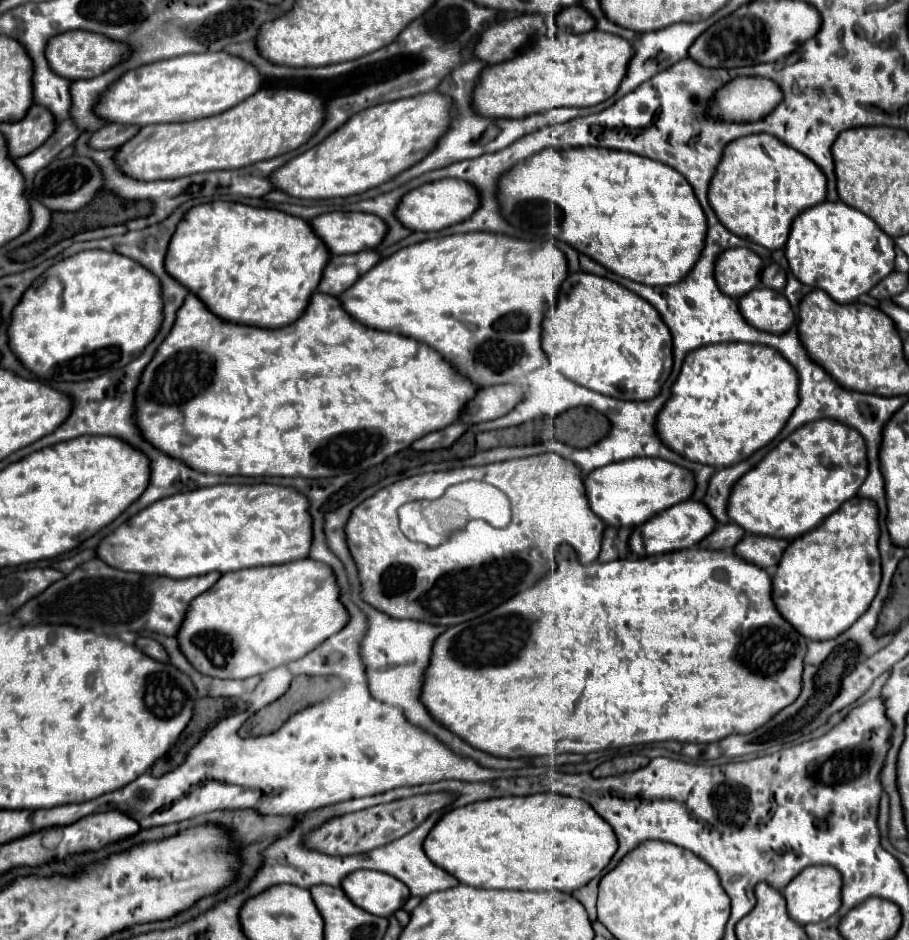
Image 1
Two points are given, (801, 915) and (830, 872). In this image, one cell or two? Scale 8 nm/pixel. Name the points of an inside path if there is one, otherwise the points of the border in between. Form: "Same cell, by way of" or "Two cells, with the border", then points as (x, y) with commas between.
Same cell, by way of (800, 912), (817, 895), (819, 889)

